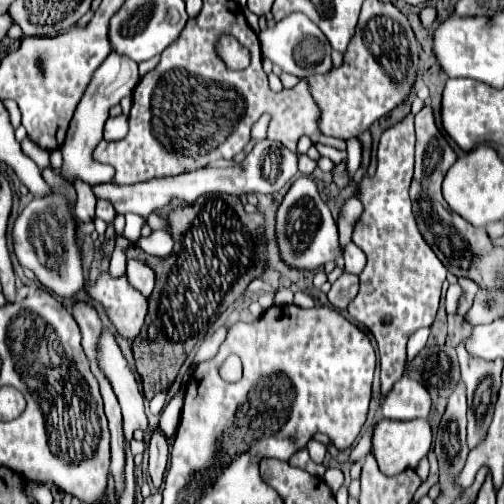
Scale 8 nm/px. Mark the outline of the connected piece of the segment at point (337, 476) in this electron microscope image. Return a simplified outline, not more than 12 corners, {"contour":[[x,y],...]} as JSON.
{"contour":[[327,469],[325,483],[335,493],[343,485],[343,473]]}

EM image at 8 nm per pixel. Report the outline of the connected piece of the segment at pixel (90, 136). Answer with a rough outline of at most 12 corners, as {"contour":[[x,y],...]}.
{"contour":[[109,53],[61,145],[61,179],[101,185],[113,167],[93,157],[109,107],[139,83],[137,63]]}

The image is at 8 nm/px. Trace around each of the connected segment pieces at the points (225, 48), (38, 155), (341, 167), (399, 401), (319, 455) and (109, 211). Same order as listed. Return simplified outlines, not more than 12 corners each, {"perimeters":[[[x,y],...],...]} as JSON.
{"perimeters":[[[233,37],[221,39],[217,51],[229,69],[249,65],[249,51]],[[29,137],[21,141],[21,149],[41,169],[49,165],[49,151],[33,143]],[[345,163],[335,166],[332,178],[342,189],[349,183]],[[403,375],[383,399],[383,417],[427,419],[431,395]],[[311,439],[307,451],[315,463],[323,463],[327,447]],[[109,199],[97,201],[97,217],[105,223],[115,219]]]}

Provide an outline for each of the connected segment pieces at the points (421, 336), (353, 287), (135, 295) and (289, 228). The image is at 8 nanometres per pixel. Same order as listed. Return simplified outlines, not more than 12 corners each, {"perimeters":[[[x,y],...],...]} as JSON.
{"perimeters":[[[419,329],[409,337],[407,359],[415,359],[425,347],[429,329]],[[343,273],[327,299],[335,309],[347,309],[357,295],[359,277]],[[109,271],[87,285],[119,337],[139,335],[147,299]],[[301,175],[277,211],[283,261],[343,265],[337,223]]]}

